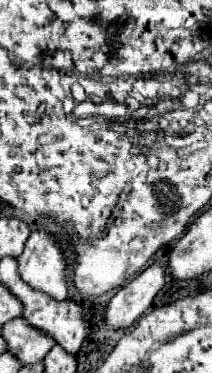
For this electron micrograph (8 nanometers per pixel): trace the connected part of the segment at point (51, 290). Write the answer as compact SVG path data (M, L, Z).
M34 231L18 259L18 275L32 289L46 293L54 301L64 301L68 295L66 261L56 241L46 231Z

